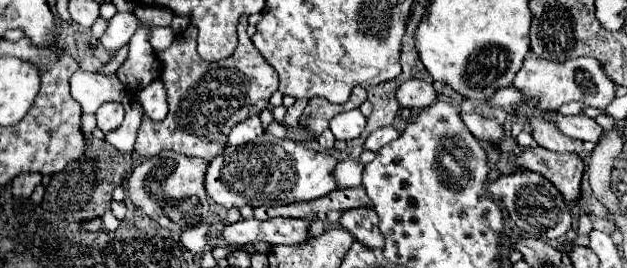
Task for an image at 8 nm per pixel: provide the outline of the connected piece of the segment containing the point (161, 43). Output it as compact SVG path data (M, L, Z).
M156 26L156 30L152 30L150 42L152 42L152 48L156 52L160 52L160 50L166 50L174 42L174 38L176 38L176 34L172 32L172 28L158 28Z

